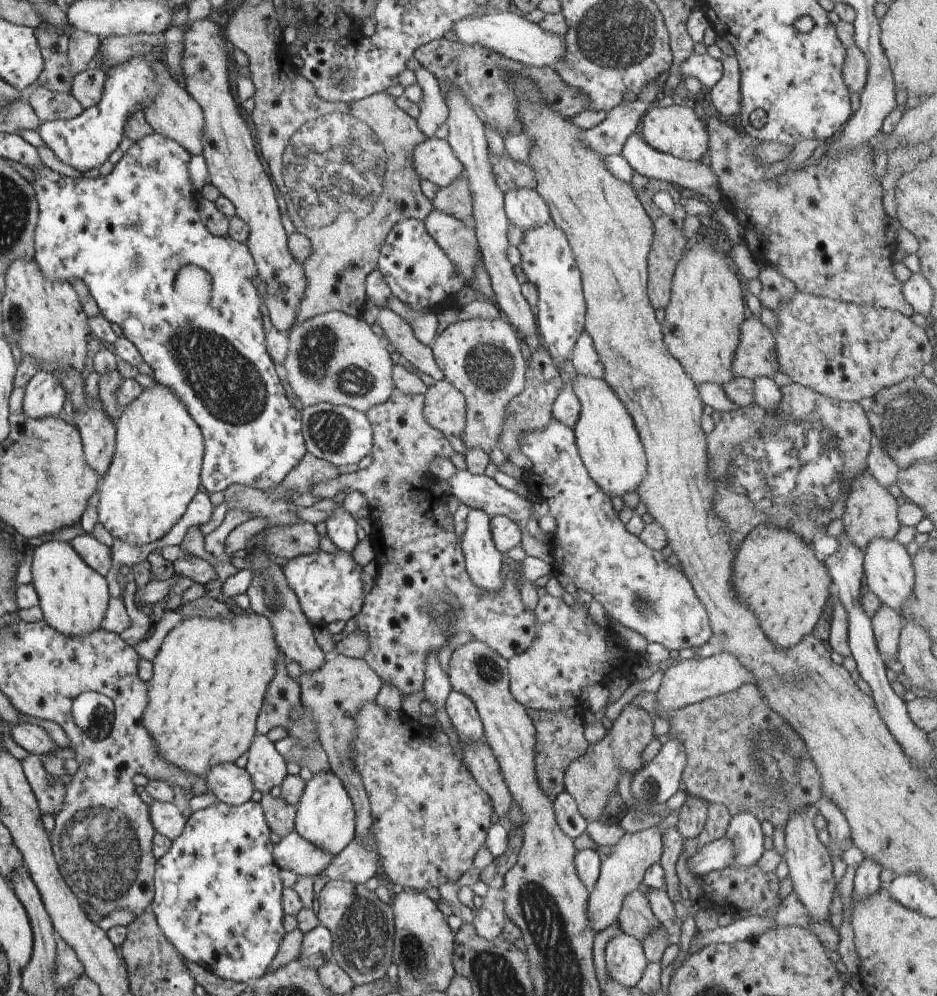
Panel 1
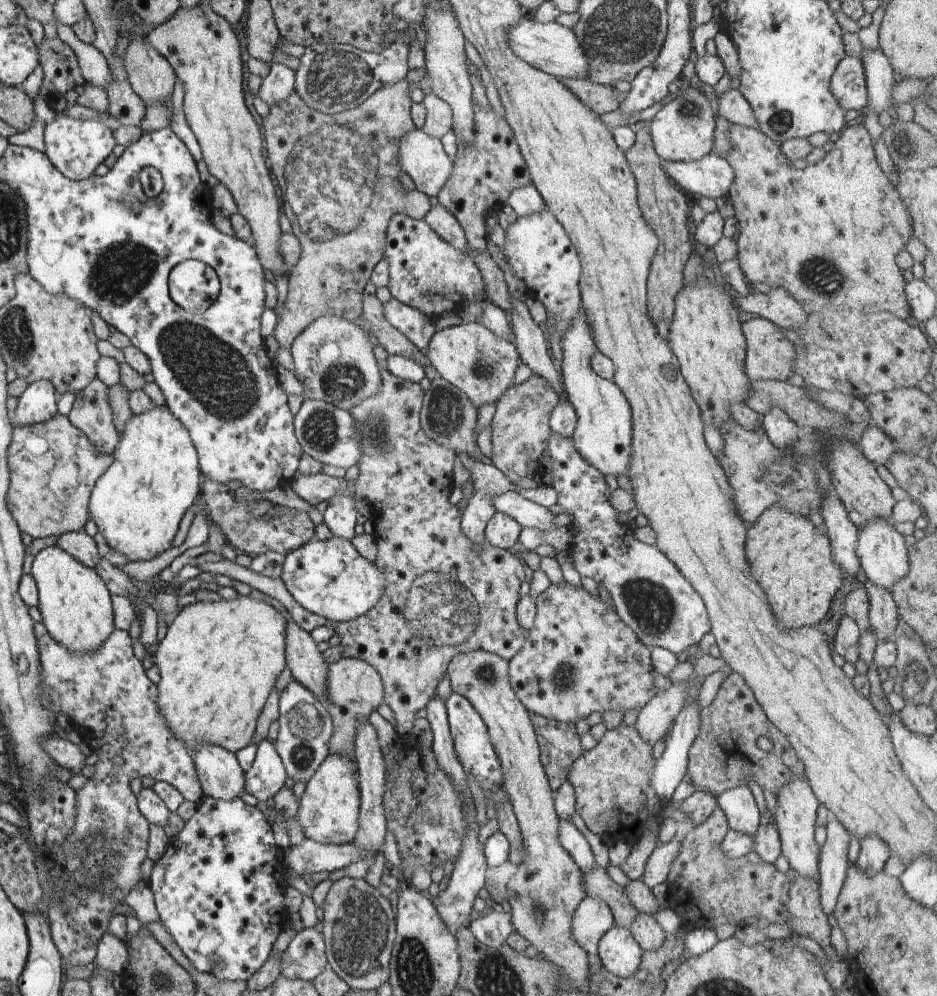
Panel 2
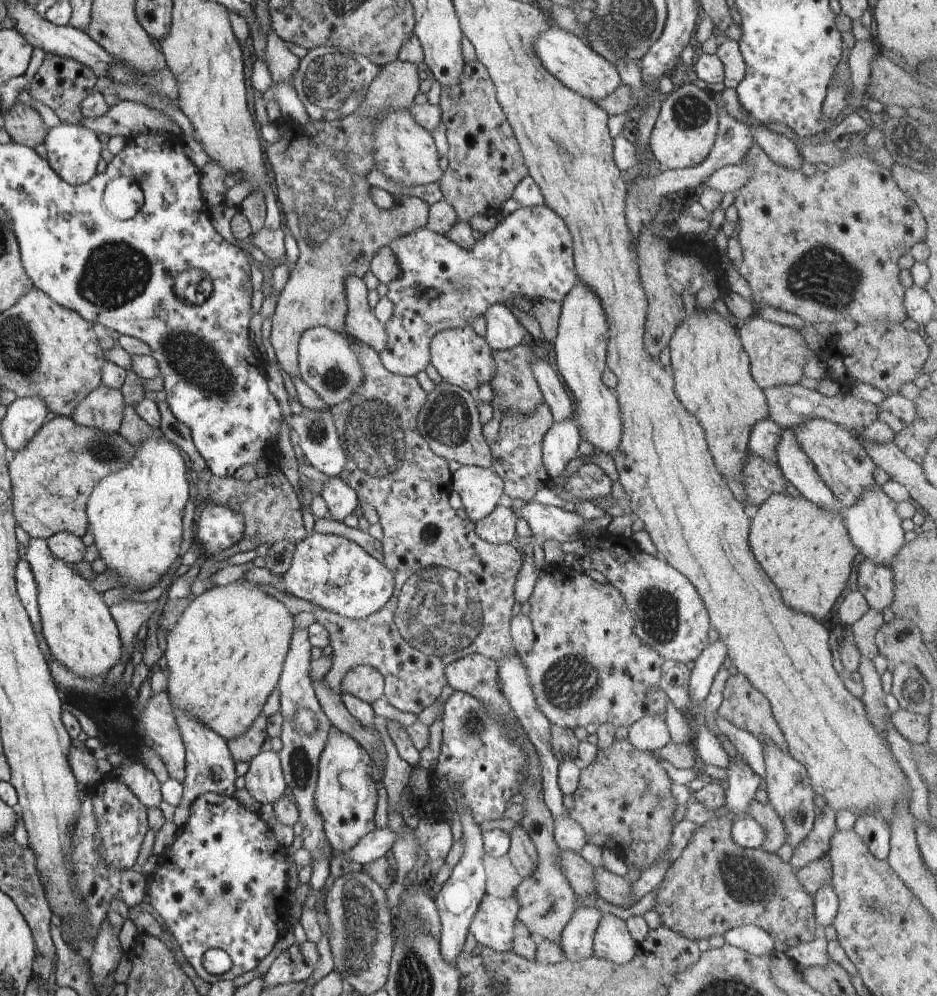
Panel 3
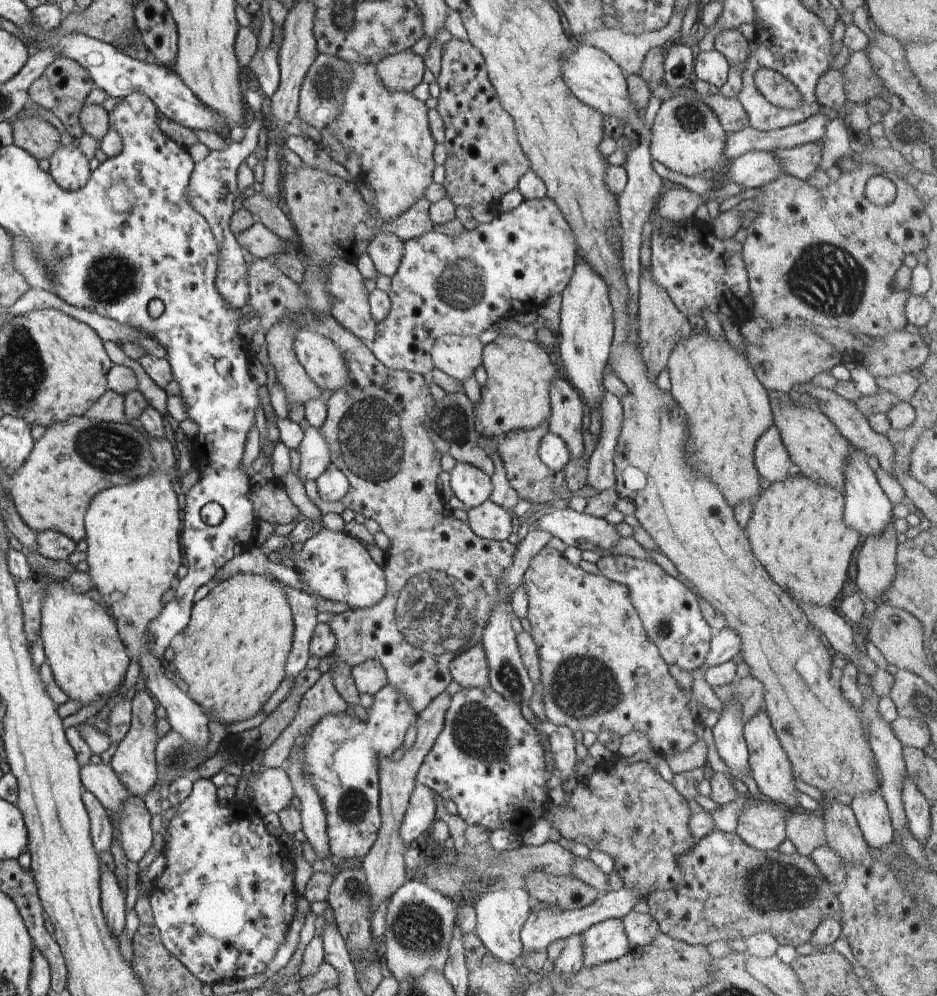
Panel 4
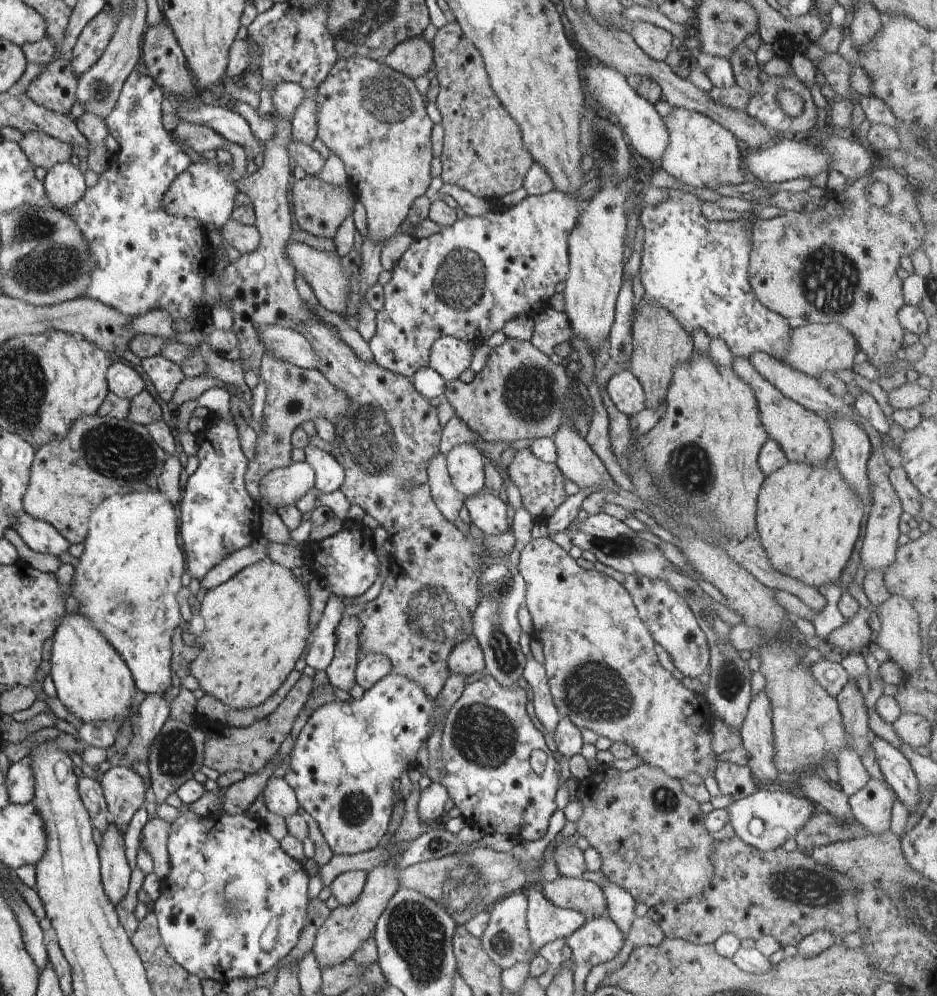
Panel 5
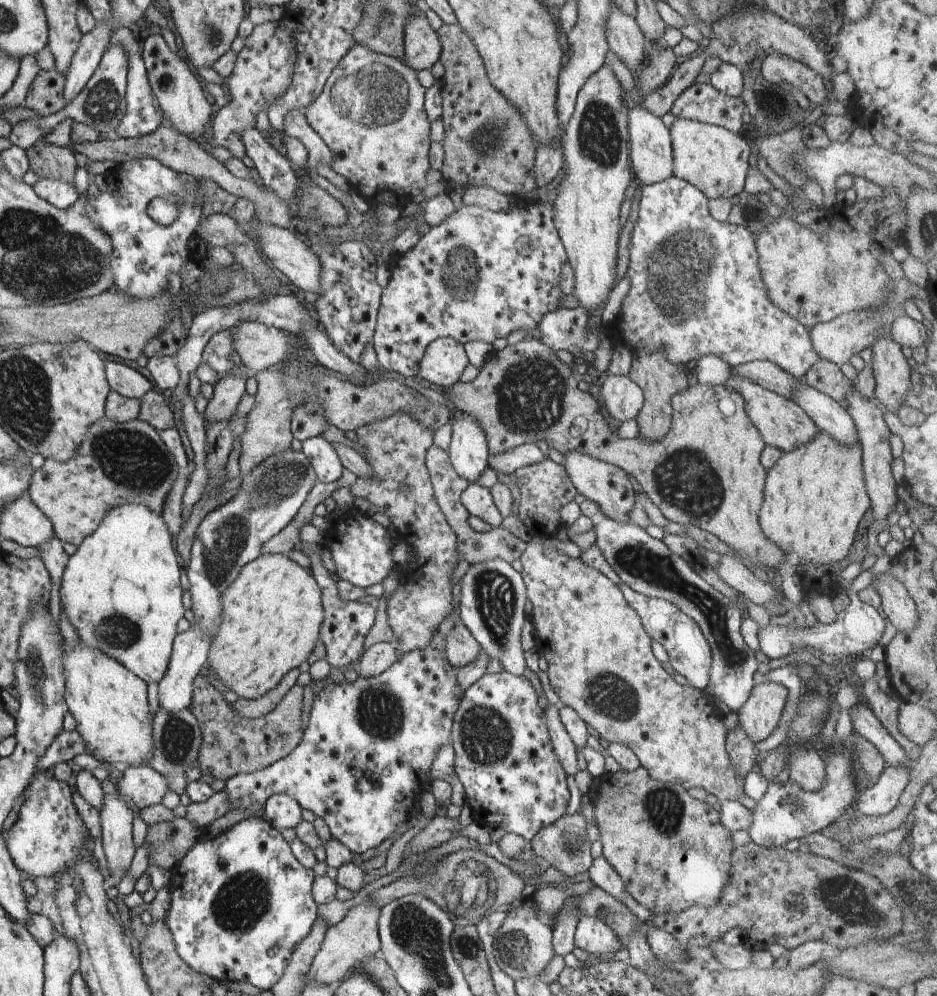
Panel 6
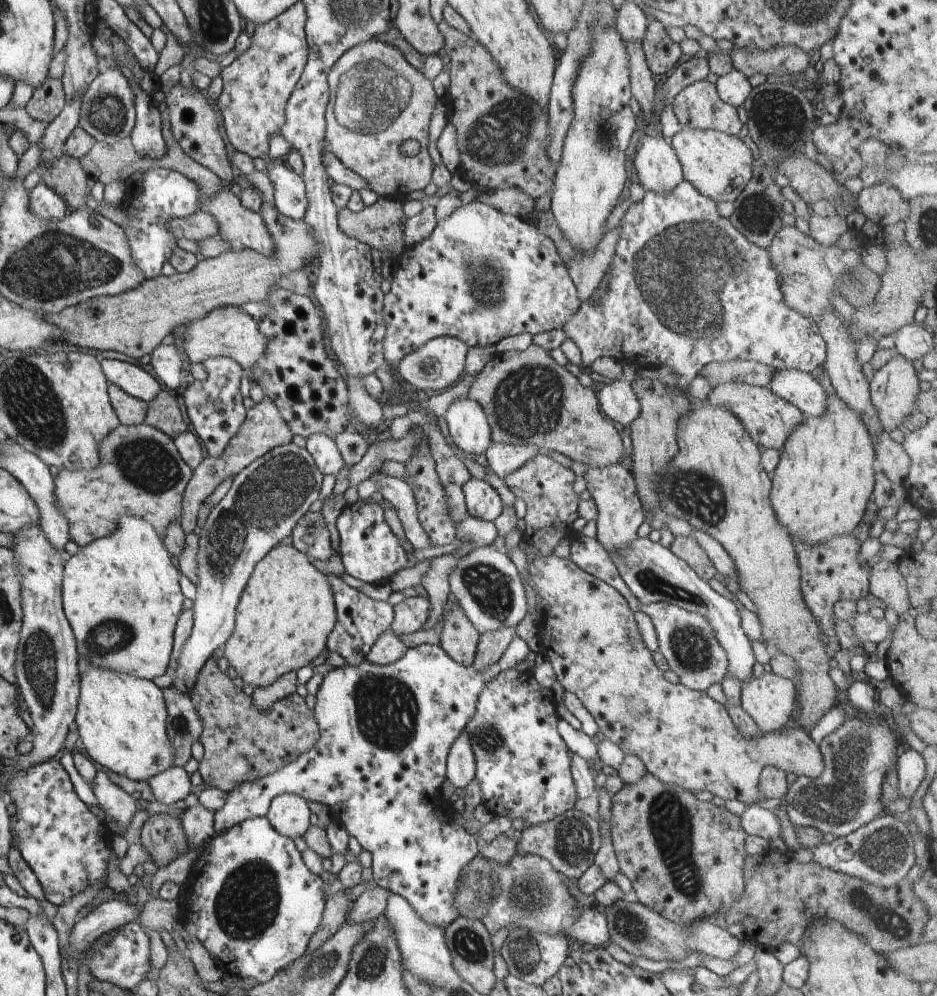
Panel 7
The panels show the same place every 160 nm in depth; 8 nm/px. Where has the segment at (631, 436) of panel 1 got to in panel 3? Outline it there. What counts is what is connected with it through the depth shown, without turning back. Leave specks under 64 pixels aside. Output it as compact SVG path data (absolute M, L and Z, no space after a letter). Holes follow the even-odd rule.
M578 280L562 301L557 335L553 340L556 353L556 366L558 366L559 374L564 378L564 384L566 384L569 392L572 394L572 399L575 404L575 421L578 427L579 425L581 426L581 438L590 442L595 450L602 450L612 455L620 444L623 424L617 395L601 379L607 367L608 339L609 326L600 297L587 284Z

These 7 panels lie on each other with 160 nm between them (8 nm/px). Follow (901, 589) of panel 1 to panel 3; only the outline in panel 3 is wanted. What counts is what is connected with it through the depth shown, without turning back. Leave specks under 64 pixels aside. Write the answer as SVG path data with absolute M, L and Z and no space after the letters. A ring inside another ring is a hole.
M881 486L868 487L856 499L856 502L843 511L846 530L854 546L864 554L866 559L873 560L876 564L890 566L893 558L906 544L904 541L905 530L902 529L903 519L897 511L897 502L894 502Z

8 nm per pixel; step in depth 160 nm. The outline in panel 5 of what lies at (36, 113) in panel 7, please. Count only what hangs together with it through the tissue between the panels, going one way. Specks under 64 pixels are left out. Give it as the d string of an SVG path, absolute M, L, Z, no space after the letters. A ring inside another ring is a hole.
M70 56L54 58L31 80L25 94L49 111L68 115L75 102L79 76L72 70Z

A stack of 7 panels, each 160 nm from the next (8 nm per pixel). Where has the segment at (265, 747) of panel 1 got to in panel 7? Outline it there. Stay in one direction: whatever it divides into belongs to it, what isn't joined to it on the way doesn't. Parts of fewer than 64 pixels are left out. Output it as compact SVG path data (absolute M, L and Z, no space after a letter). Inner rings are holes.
M292 793L275 796L267 809L267 819L282 835L291 839L299 839L311 827L310 808L307 800Z

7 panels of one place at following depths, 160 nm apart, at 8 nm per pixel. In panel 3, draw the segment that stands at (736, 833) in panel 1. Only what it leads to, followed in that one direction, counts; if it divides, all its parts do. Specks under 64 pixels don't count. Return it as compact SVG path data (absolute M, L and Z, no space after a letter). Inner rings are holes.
M737 751L735 758L736 760L729 758L729 765L726 768L725 806L736 813L736 819L738 819L746 815L748 804L754 799L754 793L759 788L761 779L741 753Z

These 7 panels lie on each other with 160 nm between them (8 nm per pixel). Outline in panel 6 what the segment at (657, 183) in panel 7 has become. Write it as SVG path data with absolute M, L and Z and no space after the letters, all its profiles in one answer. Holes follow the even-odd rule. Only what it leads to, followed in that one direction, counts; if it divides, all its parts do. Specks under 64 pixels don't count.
M635 97L630 100L629 106L629 157L631 169L634 176L640 179L643 185L653 185L664 182L673 176L673 150L671 145L671 134L668 128L662 123L662 119L656 115L650 114L645 107L641 105L641 99Z

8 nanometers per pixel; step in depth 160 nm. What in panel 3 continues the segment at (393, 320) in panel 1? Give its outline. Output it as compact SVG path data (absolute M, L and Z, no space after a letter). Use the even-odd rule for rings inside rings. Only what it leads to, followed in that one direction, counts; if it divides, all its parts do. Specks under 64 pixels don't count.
M350 273L345 278L347 313L345 332L372 347L377 353L382 352L386 344L385 324L380 322L368 304L368 288L362 277Z

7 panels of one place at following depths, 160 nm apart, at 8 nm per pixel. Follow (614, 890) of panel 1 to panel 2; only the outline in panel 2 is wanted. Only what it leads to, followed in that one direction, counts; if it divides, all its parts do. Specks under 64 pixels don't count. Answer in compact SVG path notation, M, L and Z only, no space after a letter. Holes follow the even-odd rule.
M585 896L572 917L571 937L591 959L597 958L602 935L615 924L613 912L604 901Z

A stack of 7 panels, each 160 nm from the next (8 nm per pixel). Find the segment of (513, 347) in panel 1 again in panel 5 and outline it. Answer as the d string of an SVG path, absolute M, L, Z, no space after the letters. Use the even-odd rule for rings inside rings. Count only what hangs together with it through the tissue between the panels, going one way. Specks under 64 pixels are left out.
M444 335L432 344L429 367L446 380L456 380L471 366L473 346L471 342Z

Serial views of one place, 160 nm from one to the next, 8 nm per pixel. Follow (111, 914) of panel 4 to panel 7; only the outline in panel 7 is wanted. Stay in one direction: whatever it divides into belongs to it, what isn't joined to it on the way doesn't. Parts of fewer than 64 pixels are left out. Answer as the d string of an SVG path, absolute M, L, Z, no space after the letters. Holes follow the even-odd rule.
M97 770L91 782L91 788L106 817L112 816L116 822L119 822L120 834L126 832L131 818L138 809L136 807L137 798L120 788L120 785L111 780L104 770Z

